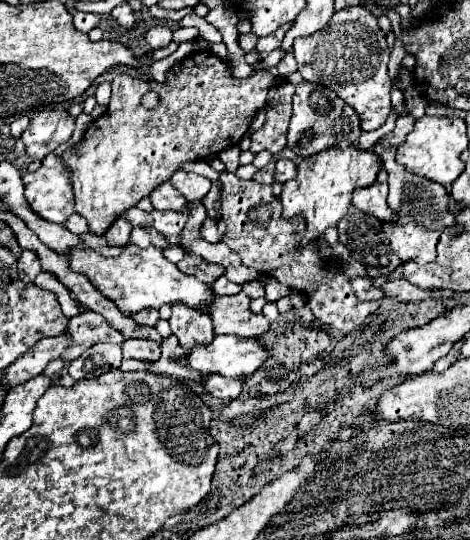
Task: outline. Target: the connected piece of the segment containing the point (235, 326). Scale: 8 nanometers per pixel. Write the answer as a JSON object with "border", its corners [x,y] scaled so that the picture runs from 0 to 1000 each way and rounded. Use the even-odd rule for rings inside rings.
{"border":[[[509,541],[500,548],[462,548],[457,563],[449,567],[449,593],[457,604],[457,619],[500,619],[500,622],[517,622],[517,626],[547,626],[547,622],[564,619],[568,607],[577,604],[577,596],[555,578],[538,581],[530,574],[530,559],[534,559],[534,552],[521,541]]]}

